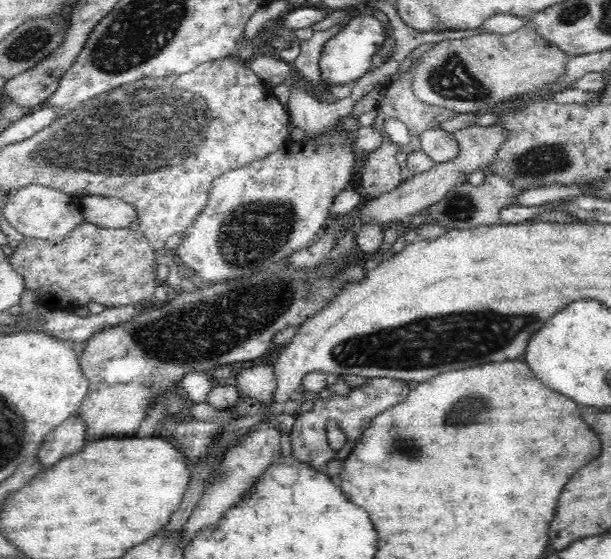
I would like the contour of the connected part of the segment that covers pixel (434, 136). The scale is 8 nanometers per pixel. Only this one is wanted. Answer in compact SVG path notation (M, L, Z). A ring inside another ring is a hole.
M441 127L430 128L422 132L420 143L421 151L436 163L453 160L459 152L459 145L454 133L447 133Z

